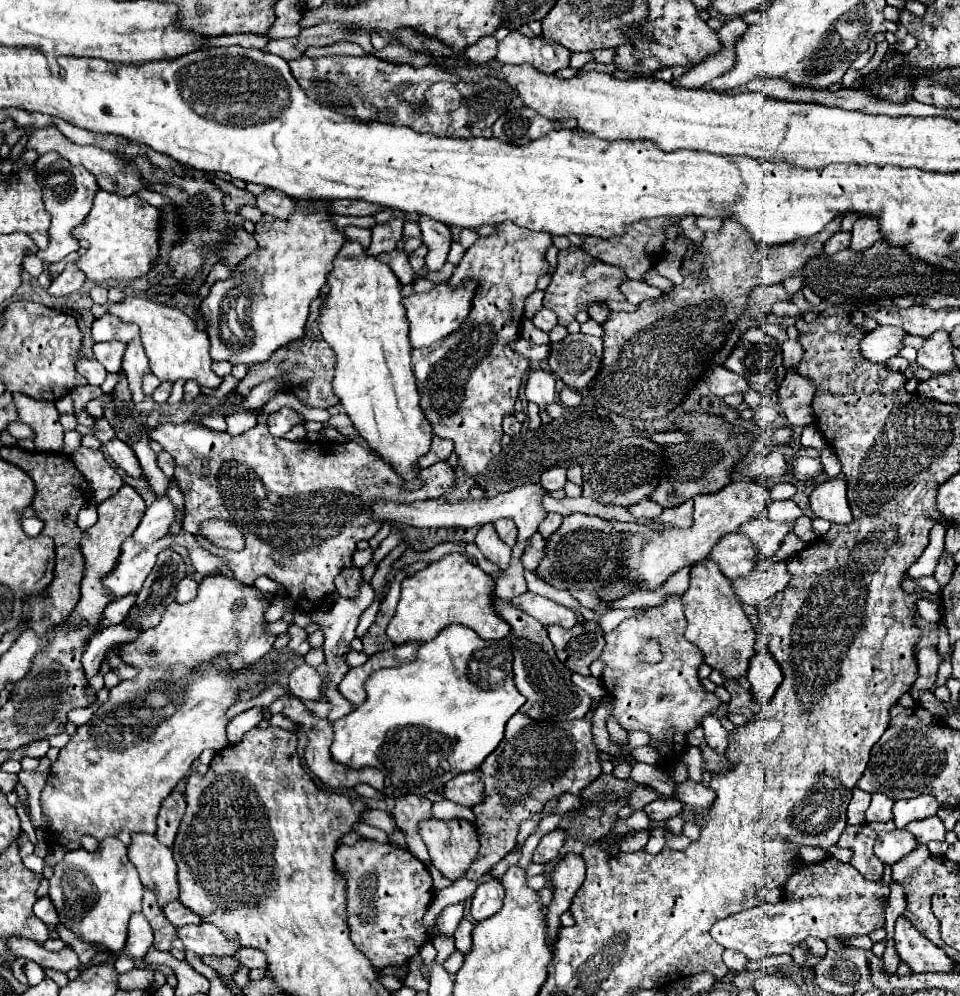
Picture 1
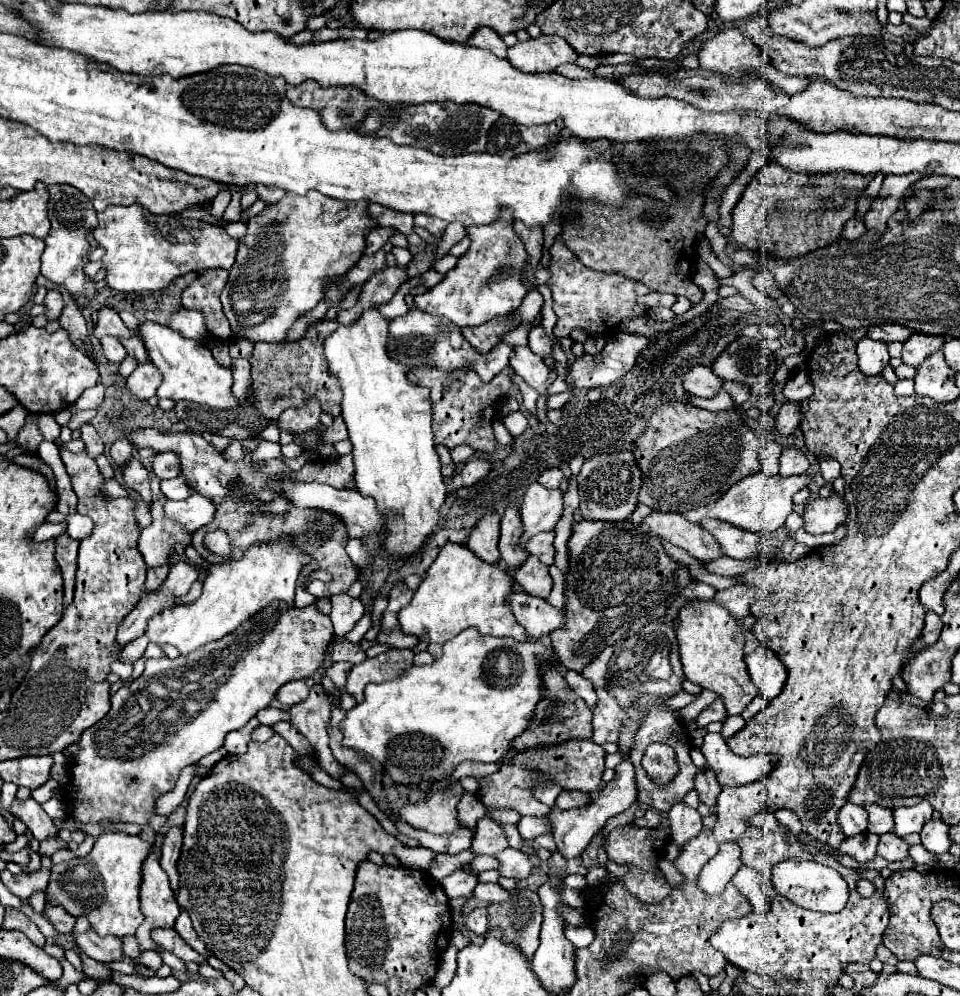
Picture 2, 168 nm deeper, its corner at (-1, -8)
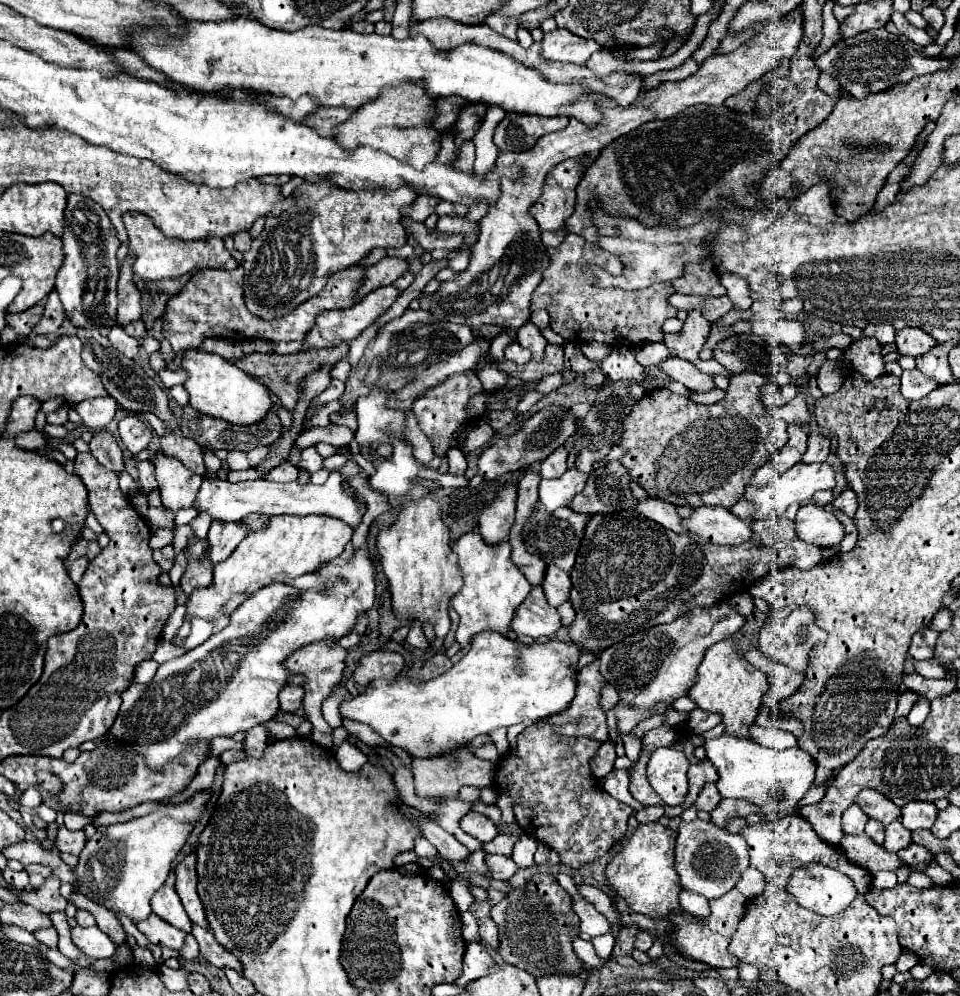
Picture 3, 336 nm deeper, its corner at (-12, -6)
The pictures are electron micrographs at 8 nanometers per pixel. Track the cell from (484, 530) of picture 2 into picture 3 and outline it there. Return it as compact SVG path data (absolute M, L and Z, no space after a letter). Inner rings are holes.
M506 485L498 497L480 513L480 535L484 543L496 545L500 541L506 541L510 527L514 523L514 509L516 509L516 487Z

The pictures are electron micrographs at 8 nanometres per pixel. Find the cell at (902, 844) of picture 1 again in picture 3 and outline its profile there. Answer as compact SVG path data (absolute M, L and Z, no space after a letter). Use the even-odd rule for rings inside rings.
M894 821L892 825L886 827L886 841L884 847L892 853L898 853L900 849L906 849L912 845L912 833L908 833L908 829L904 829L904 825L900 825L900 821Z

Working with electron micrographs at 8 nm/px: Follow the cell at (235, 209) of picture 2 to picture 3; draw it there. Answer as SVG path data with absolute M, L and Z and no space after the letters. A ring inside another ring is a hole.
M242 230L234 236L234 248L243 253L251 245L250 230Z

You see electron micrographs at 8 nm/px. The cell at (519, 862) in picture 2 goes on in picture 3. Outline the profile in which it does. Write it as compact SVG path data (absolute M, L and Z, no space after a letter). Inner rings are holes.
M486 855L486 863L492 869L494 879L506 881L518 871L518 865L512 861L512 857L506 857L506 855Z

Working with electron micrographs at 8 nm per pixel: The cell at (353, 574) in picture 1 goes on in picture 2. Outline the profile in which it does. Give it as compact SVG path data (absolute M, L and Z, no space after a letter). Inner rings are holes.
M333 595L331 603L333 603L333 609L329 617L333 621L335 635L345 637L355 627L355 623L363 617L363 603L349 595Z

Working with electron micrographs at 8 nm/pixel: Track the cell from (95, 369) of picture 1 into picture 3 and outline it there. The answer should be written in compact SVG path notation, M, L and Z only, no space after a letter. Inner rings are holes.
M106 395L106 397L96 397L96 399L88 399L88 401L80 401L74 409L76 413L82 417L82 423L86 427L92 429L102 429L106 427L116 413L116 401L114 397Z

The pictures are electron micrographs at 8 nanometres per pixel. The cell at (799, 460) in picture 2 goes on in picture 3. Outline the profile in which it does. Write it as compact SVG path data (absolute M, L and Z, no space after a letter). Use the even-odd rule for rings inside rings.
M810 433L808 437L808 449L802 455L802 463L816 463L816 461L826 461L830 453L830 439L824 433Z

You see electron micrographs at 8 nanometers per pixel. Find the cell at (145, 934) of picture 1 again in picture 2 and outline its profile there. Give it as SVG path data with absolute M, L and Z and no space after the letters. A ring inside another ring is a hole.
M89 929L87 933L75 935L77 945L81 947L81 951L101 963L111 963L115 959L123 957L123 949L121 949L121 939L117 937L99 937L93 929Z

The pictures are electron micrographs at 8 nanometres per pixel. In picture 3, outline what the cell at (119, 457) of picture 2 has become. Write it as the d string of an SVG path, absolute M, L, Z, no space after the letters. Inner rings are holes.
M136 461L136 469L138 469L138 483L142 485L144 493L158 487L154 479L154 465L150 461Z

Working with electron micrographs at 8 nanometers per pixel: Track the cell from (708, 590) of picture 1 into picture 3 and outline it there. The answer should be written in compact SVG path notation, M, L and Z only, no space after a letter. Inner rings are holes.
M730 637L706 649L704 659L698 665L698 681L692 687L690 697L704 711L718 711L722 715L722 723L726 725L726 733L748 737L748 727L754 723L762 697L766 695L768 679L760 669L752 667L736 647L738 643Z

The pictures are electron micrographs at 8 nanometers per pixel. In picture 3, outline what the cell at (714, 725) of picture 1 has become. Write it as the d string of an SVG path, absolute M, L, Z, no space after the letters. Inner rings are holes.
M722 733L716 739L708 739L704 743L704 749L706 749L706 757L714 763L720 775L716 783L718 793L722 797L746 799L750 803L756 803L764 813L794 809L798 801L804 797L804 793L812 787L816 765L812 765L812 757L808 757L808 753L804 753L800 747L776 751L770 747L762 747L750 739L740 739L740 737ZM772 801L778 801L780 805L766 807Z

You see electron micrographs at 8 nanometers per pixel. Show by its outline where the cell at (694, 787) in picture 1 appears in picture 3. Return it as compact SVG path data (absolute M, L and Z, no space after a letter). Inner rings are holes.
M682 821L678 827L678 841L676 841L676 869L682 881L682 887L704 895L706 899L716 899L726 895L730 889L736 887L740 875L750 867L748 843L740 834L734 834L712 821Z

